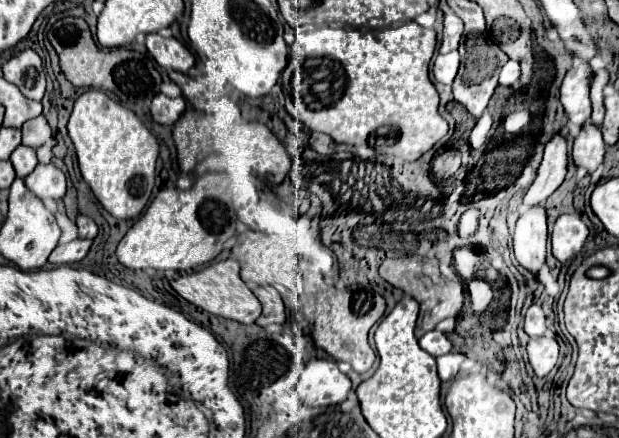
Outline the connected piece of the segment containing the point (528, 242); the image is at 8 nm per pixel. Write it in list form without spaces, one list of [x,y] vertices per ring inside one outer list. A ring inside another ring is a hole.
[[[543,204],[531,206],[519,216],[513,234],[513,248],[519,264],[537,274],[547,252],[547,212]]]

